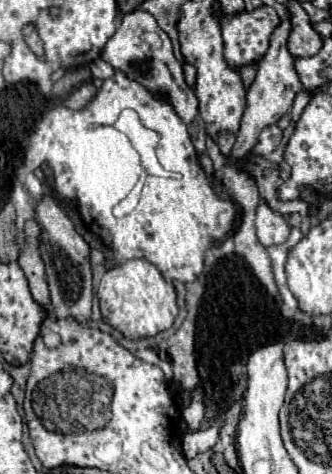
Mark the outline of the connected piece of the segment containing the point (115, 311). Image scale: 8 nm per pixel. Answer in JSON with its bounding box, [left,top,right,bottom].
[98,259,178,339]

